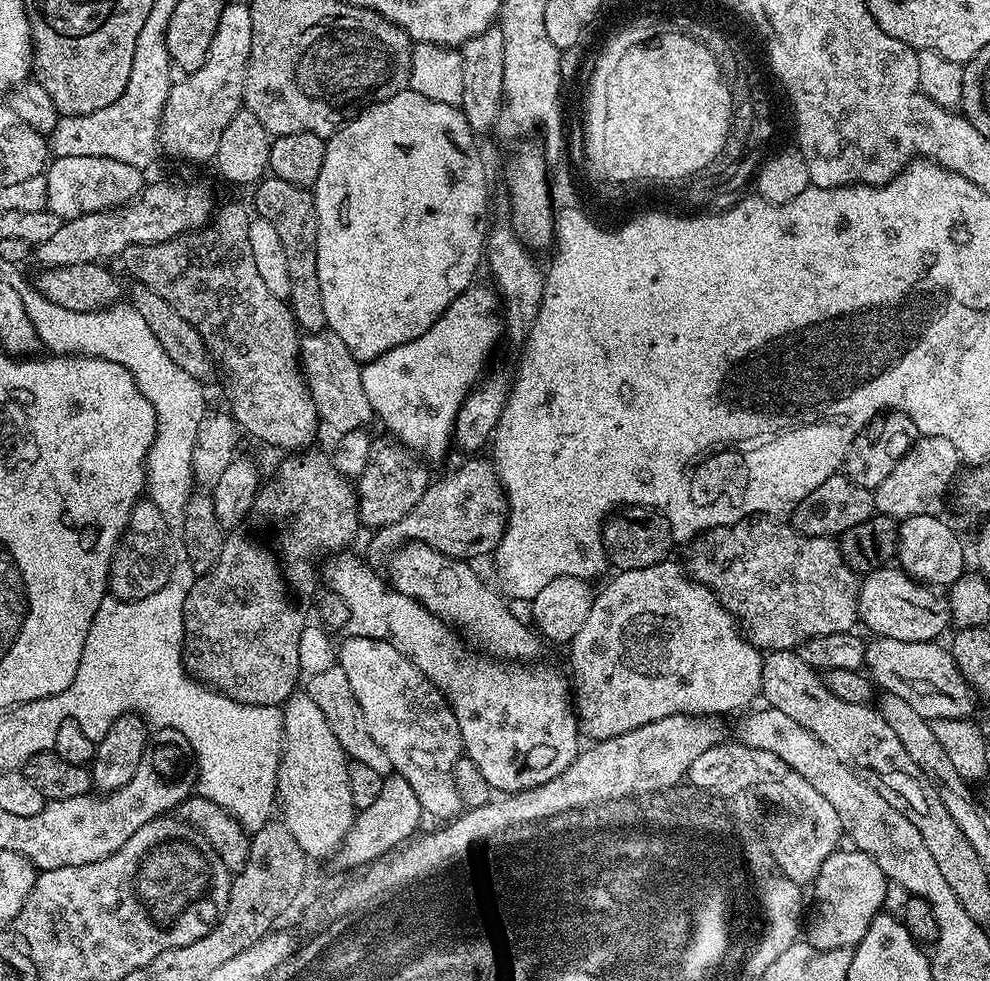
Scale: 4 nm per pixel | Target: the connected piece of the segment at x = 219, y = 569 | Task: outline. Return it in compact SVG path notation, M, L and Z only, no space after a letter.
M232 540L232 544L222 546L222 554L218 554L218 562L209 572L202 572L197 575L192 584L190 594L186 594L184 603L184 670L194 680L201 684L207 684L209 688L214 688L225 696L234 698L243 704L253 704L254 706L283 706L297 691L296 683L301 683L302 673L298 666L298 642L302 638L303 626L300 625L300 612L292 608L293 600L284 600L284 588L280 588L280 576L276 576L276 564L272 564L272 556L268 552L260 552L256 544L248 544L248 540Z

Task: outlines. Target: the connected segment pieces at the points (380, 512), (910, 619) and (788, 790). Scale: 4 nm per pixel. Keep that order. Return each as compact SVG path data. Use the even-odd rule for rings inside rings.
M387 439L371 441L369 460L355 485L357 512L365 529L379 530L401 520L410 510L414 510L430 483L429 465L399 440Z
M899 566L879 568L867 573L860 580L860 597L858 598L858 620L865 624L873 633L873 637L898 638L898 642L926 642L940 638L952 624L952 609L948 607L947 599L939 596L935 587L921 584L906 575Z
M793 768L788 772L778 770L778 800L776 802L778 802L778 806L774 810L776 814L774 814L774 820L768 833L772 844L772 854L776 853L776 859L780 860L779 875L785 876L801 886L811 885L826 858L830 858L832 852L841 847L842 829L838 810L834 810L834 806L830 806L830 802L826 802L826 798L822 798L822 794L818 794L818 790L814 790L814 786L810 786L810 782L806 782L806 778L802 778L802 774L798 774Z

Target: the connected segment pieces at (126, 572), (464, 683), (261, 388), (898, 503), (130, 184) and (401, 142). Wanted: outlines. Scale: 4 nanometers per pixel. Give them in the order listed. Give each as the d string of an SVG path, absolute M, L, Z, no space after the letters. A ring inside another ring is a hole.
M137 500L112 555L108 571L108 592L118 600L137 600L150 598L150 594L162 590L174 567L172 543L174 537L166 526L166 518L162 518L162 510L158 510L152 500Z
M337 551L337 556L332 556L325 562L324 572L322 568L323 583L324 580L328 583L327 591L340 595L343 602L346 602L349 610L347 631L353 636L374 638L394 646L398 654L405 656L444 695L452 708L454 718L458 718L458 730L462 734L467 759L474 761L478 770L482 770L482 778L486 778L486 782L490 782L490 786L497 793L513 794L525 792L534 786L542 786L561 776L582 751L578 716L570 694L568 698L568 688L564 685L563 678L548 668L509 666L487 655L471 656L464 649L465 641L449 625L430 614L430 610L426 610L420 601L406 598L406 594L392 587L383 575L378 576L358 557L351 556L350 552Z
M228 204L224 208L224 212L217 211L214 219L205 224L199 230L189 230L183 236L175 236L172 240L167 240L161 244L132 244L125 250L122 263L128 267L128 272L133 277L133 281L145 284L150 290L154 290L154 294L158 294L162 298L166 298L166 302L170 302L170 306L174 306L174 310L178 310L178 314L182 314L182 318L186 318L186 322L190 322L190 326L194 326L194 330L198 330L198 334L202 334L202 342L206 342L208 352L214 357L215 363L224 371L224 376L228 379L228 400L232 403L230 415L241 429L244 428L256 440L261 440L264 444L277 444L280 448L290 448L286 450L304 450L309 447L308 444L316 436L316 427L321 427L322 421L319 413L316 412L314 398L305 384L305 375L301 369L300 341L296 326L296 319L292 316L292 310L287 303L278 298L274 298L274 294L270 294L269 288L262 282L258 270L254 263L254 253L250 250L250 226L248 225L249 213L244 213L244 208L240 204Z
M921 454L903 462L898 462L894 470L883 480L882 486L874 489L876 498L876 512L881 516L888 516L897 522L917 516L918 514L937 515L944 504L944 495L949 495L954 481L962 468L959 456L928 456ZM960 468L960 469L959 469ZM957 471L957 472L956 472Z
M55 157L44 174L47 182L47 211L58 214L61 221L73 220L88 213L123 207L143 192L145 173L126 162L112 158Z
M405 90L394 94L390 98L386 98L377 104L369 104L363 112L349 120L343 128L340 128L333 136L327 137L326 140L326 158L322 158L322 174L318 174L318 182L314 189L316 198L316 213L318 214L318 282L322 286L322 310L326 314L326 328L334 334L342 338L346 344L350 354L359 362L367 362L376 360L379 356L384 356L390 350L394 350L398 346L402 346L406 342L414 342L414 338L422 338L422 334L426 334L426 330L430 330L430 326L434 326L434 322L438 322L438 318L450 306L450 302L454 302L454 298L458 298L468 288L473 287L476 276L476 267L481 267L482 257L486 252L486 227L484 228L484 219L488 216L488 176L484 173L484 164L480 161L480 152L476 149L477 137L474 135L472 128L467 124L459 107L449 106L446 102L434 102L426 100L422 94Z

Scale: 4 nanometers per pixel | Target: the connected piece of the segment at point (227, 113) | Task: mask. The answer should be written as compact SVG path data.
M225 3L218 30L206 62L196 72L189 72L171 85L160 119L159 147L180 160L215 161L222 130L230 126L234 114L242 111L244 79L252 49L252 23L247 3Z

